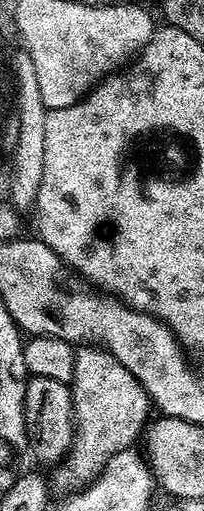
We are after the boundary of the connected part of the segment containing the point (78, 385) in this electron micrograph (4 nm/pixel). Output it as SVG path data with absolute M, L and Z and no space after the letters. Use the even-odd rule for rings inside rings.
M82 345L75 350L74 376L68 386L74 410L74 440L66 458L48 475L49 486L61 493L73 493L87 487L116 453L131 450L137 444L134 442L143 438L152 419L152 404L140 381L116 361L112 352L103 351L97 345Z

